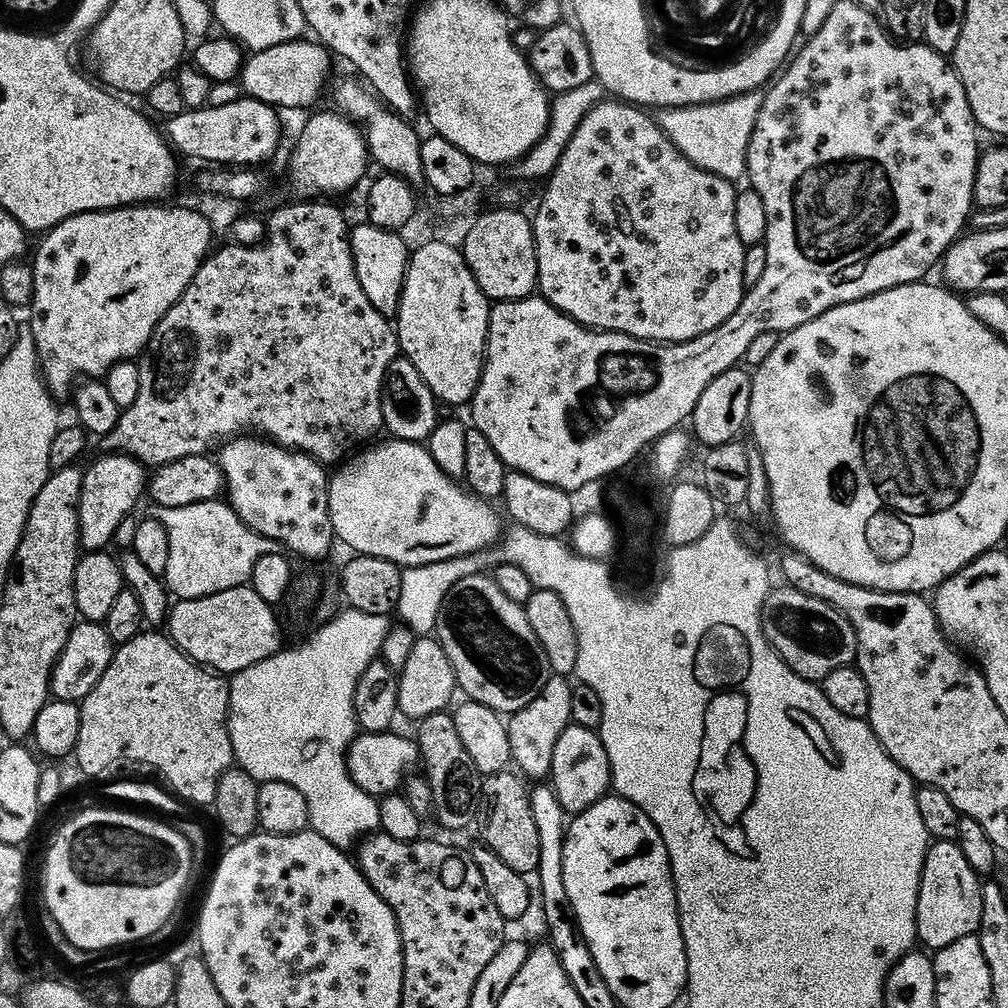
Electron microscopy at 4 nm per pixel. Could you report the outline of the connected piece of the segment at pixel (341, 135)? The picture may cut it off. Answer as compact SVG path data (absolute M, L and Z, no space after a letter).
M313 111L288 160L288 184L296 198L332 198L335 192L352 188L370 165L368 141L361 125L339 111Z

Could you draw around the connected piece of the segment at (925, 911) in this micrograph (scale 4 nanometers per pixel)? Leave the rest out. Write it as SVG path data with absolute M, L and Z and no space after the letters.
M937 840L929 843L918 886L916 907L916 938L925 949L950 946L958 938L973 935L982 918L981 877L966 862L956 840Z

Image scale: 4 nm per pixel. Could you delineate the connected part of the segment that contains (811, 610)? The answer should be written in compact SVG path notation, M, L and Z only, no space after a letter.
M787 586L773 587L760 611L760 628L770 646L803 680L819 682L830 674L830 670L838 670L842 666L852 664L856 659L856 635L854 626L837 608L822 602L822 598L814 598L810 594L802 594L802 590L794 590Z

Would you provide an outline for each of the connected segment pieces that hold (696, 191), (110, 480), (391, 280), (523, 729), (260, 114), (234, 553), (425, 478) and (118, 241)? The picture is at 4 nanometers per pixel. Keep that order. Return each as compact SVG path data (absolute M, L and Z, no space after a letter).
M605 98L585 116L570 138L566 150L558 158L552 175L547 177L544 197L531 217L532 233L536 239L536 283L539 295L574 318L579 324L602 332L621 332L639 340L654 340L677 344L698 334L722 326L742 302L746 285L742 278L742 262L746 245L734 230L734 198L738 188L733 181L698 167L671 143L659 124L643 107L629 104L619 98Z
M100 454L89 468L83 469L82 490L78 498L78 534L84 552L98 552L113 543L118 522L133 515L136 503L146 492L146 468L133 456Z
M361 222L357 228L355 225L348 234L354 258L354 274L358 274L362 291L366 294L366 298L370 298L374 310L389 318L395 317L400 305L410 255L410 247L408 248L407 242L400 236L403 235L399 231L379 228L367 222Z
M549 675L546 686L542 686L538 695L529 704L522 706L522 710L513 712L507 717L506 723L512 747L512 764L529 781L543 781L551 773L554 742L558 742L562 730L568 727L572 719L570 714L571 689L572 684L565 677Z
M241 95L211 110L185 110L167 117L162 131L181 157L209 160L212 166L257 166L270 159L280 144L279 115L281 113L273 105Z
M220 498L194 502L190 506L157 507L155 511L155 519L166 526L166 538L170 538L170 558L162 579L169 593L181 600L202 598L206 594L218 594L218 590L248 584L254 562L258 562L262 554L278 548L275 540L255 532L242 522L231 504Z
M387 439L349 455L335 469L337 472L331 473L328 481L328 513L332 531L339 543L341 540L346 547L352 548L348 550L361 556L377 556L401 566L415 566L471 556L491 547L491 543L501 537L504 525L492 508L494 506L479 496L473 496L467 487L459 488L456 485L459 483L447 476L434 458L430 458L423 443Z
M160 202L147 204L133 204L123 208L103 208L100 212L79 212L62 222L58 222L39 237L40 245L36 248L36 257L30 260L33 272L33 294L30 303L32 310L32 325L30 331L34 338L36 353L40 359L40 375L44 378L44 385L48 387L53 397L67 397L74 382L81 378L100 378L112 367L123 360L139 357L148 344L148 339L156 324L178 302L186 286L200 269L202 261L209 255L212 244L212 224L200 212L192 208L163 208Z

